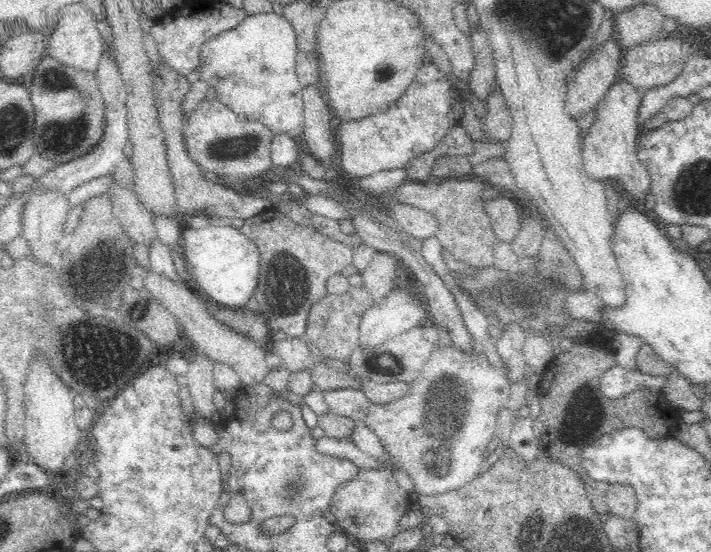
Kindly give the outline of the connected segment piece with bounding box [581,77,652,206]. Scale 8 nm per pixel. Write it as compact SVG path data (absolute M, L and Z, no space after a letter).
M621 77L610 86L604 98L595 106L596 116L592 125L583 132L581 155L588 178L603 182L608 178L620 178L620 186L628 200L642 206L646 204L648 192L651 192L652 179L637 157L636 142L642 131L637 118L643 97L638 89Z

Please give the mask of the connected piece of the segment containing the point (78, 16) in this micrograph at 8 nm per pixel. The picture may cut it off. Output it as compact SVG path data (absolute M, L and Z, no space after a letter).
M88 1L68 4L60 8L60 16L57 17L53 30L54 32L50 34L50 42L47 42L46 54L58 63L66 64L77 71L94 72L99 68L105 40L96 27L96 21L88 11Z

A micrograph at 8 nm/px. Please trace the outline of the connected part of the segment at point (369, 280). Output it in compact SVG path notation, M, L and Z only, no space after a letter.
M376 253L372 264L364 270L364 284L374 300L386 296L392 289L392 280L400 270L396 256L391 253Z

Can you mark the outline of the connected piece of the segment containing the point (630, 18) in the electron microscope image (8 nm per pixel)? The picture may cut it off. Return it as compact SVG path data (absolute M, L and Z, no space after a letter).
M638 4L616 16L617 43L625 50L662 36L662 12L655 4Z

